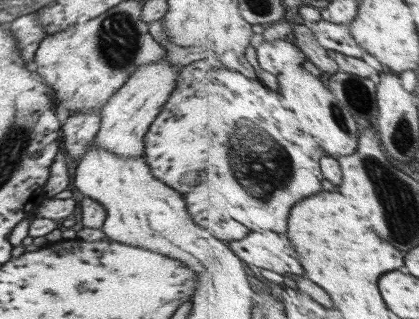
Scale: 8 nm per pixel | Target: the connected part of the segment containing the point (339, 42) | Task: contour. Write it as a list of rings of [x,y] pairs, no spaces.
[[[321,19],[319,23],[306,24],[309,29],[314,30],[321,43],[329,51],[335,50],[351,57],[360,57],[361,59],[369,52],[353,35],[347,24],[331,23],[325,19]]]

